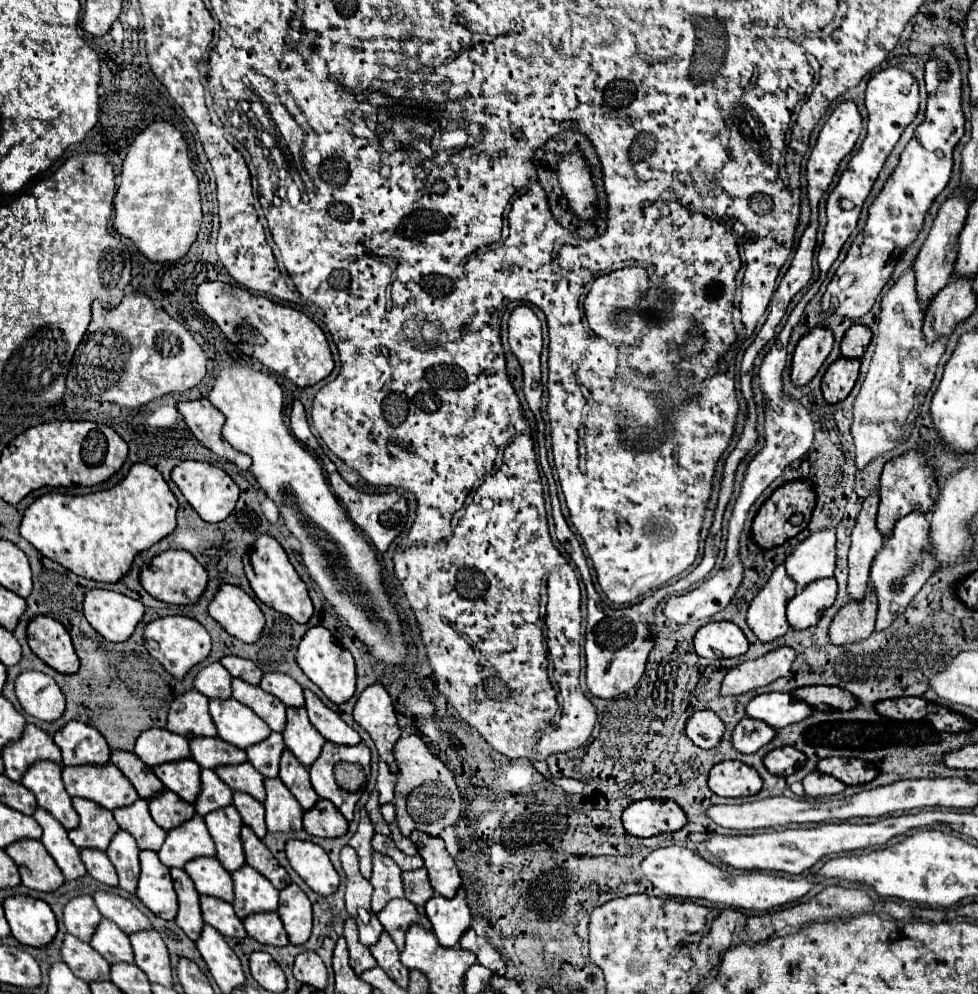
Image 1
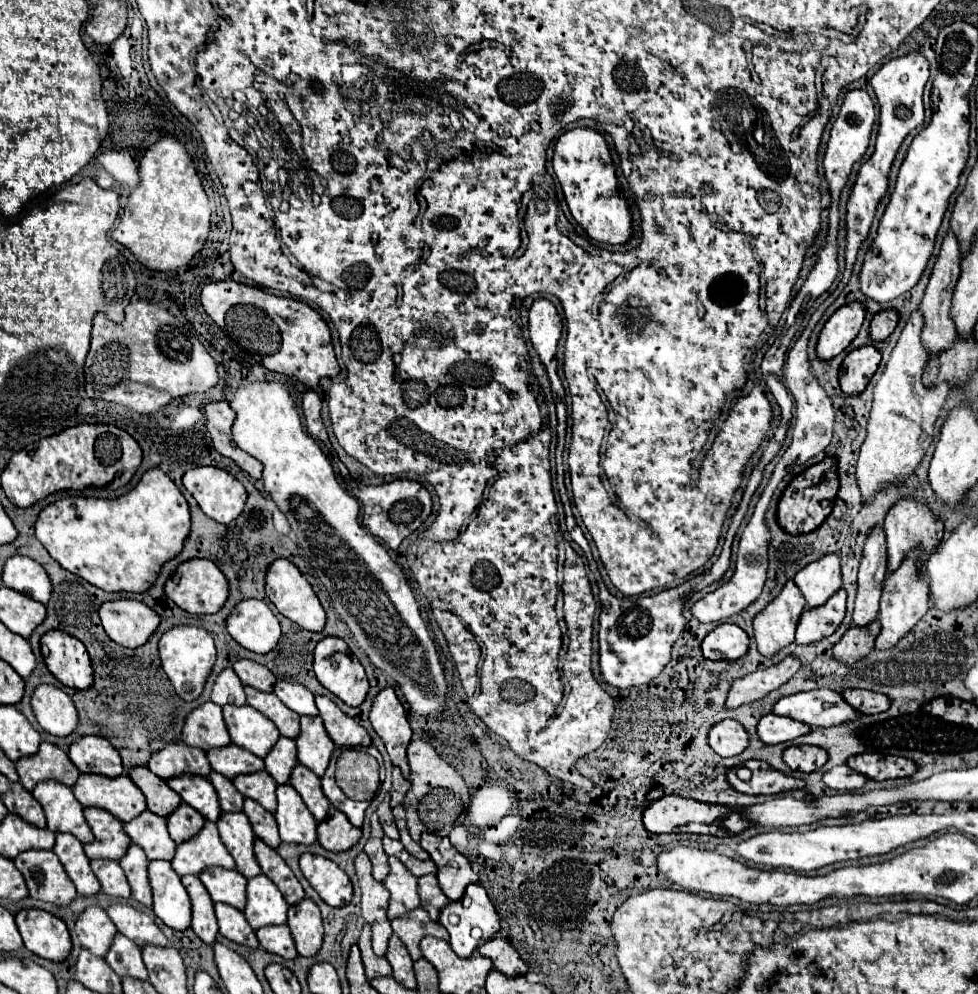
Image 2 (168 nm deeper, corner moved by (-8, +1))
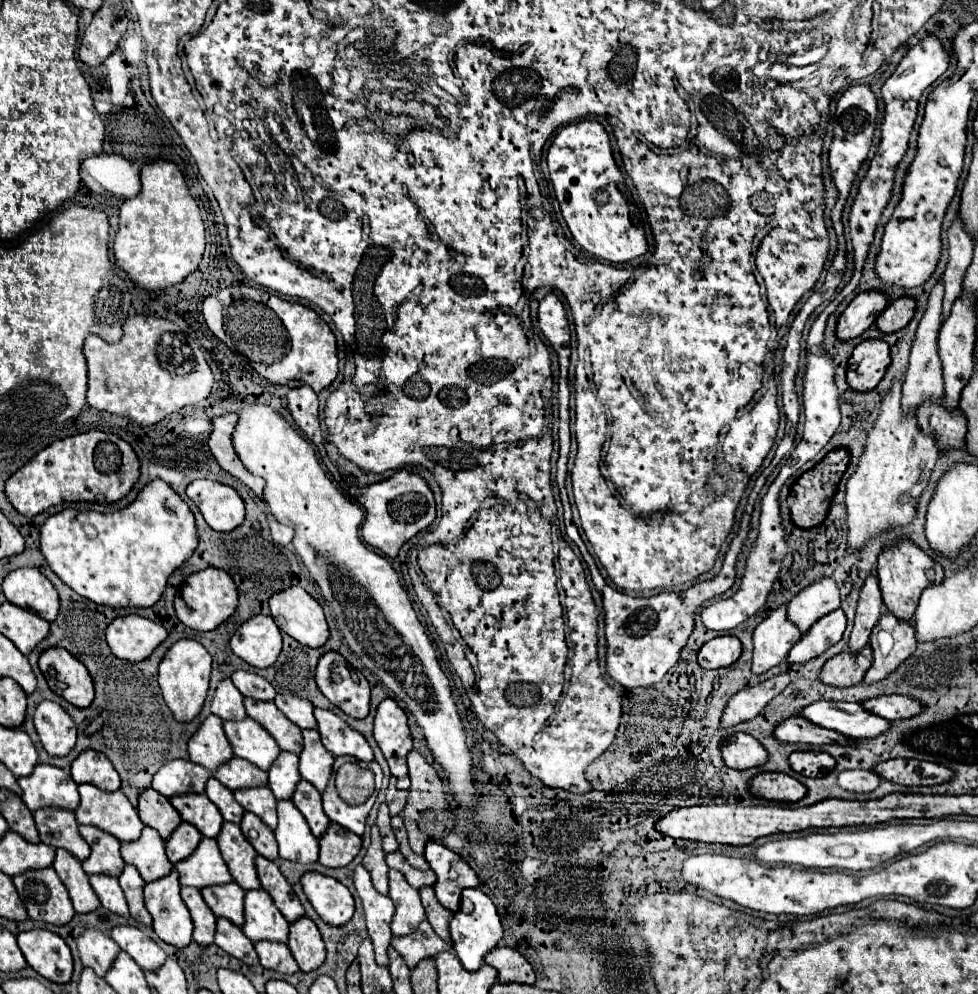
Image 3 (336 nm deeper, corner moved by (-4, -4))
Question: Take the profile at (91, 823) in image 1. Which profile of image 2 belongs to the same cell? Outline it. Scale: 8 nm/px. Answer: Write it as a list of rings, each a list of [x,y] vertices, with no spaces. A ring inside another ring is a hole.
[[[85,809],[85,819],[95,835],[95,841],[85,845],[85,855],[89,859],[113,859],[119,861],[131,839],[123,831],[123,823],[103,809]]]

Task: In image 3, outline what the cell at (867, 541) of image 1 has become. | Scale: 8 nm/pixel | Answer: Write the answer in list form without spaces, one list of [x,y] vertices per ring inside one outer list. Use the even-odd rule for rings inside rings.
[[[869,574],[865,578],[865,584],[859,594],[859,604],[855,612],[855,624],[849,636],[849,650],[859,652],[867,642],[873,626],[879,622],[879,616],[883,612],[883,600],[881,590],[877,586],[877,576]]]

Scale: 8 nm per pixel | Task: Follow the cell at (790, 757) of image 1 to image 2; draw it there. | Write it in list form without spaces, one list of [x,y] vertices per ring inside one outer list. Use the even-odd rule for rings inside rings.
[[[799,745],[799,747],[789,747],[783,753],[783,759],[793,771],[811,773],[827,763],[827,751],[813,745]]]

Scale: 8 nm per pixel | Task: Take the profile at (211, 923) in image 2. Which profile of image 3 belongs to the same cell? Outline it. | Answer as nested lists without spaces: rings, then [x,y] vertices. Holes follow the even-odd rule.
[[[183,886],[181,888],[181,896],[183,902],[187,904],[191,918],[193,918],[193,940],[201,946],[209,946],[213,944],[213,936],[215,936],[215,914],[211,912],[211,908],[205,904],[201,892],[197,888],[191,886]]]

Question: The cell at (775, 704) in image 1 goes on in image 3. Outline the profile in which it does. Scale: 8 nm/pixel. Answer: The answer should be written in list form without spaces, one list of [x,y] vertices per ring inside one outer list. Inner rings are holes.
[[[819,700],[803,710],[799,710],[801,718],[819,724],[823,728],[835,730],[847,738],[871,738],[885,732],[891,722],[883,720],[855,702],[833,702],[833,700]]]

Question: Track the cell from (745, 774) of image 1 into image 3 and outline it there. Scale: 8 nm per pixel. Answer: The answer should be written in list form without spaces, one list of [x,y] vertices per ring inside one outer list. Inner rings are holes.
[[[761,772],[749,782],[749,792],[773,802],[797,802],[805,796],[805,786],[789,774]]]

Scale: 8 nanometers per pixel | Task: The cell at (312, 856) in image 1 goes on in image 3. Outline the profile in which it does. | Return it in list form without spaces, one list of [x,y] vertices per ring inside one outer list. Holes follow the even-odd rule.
[[[305,872],[301,886],[315,912],[331,926],[343,926],[353,916],[353,896],[335,878],[321,872]]]

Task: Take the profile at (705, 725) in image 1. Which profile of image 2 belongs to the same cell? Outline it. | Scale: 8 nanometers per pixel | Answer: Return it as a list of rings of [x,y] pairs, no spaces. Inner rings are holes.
[[[725,719],[709,731],[709,745],[721,757],[735,757],[747,749],[749,735],[739,721]]]

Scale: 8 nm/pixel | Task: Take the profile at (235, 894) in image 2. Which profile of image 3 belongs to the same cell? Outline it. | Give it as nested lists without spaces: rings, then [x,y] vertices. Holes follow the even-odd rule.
[[[229,882],[229,884],[217,884],[217,886],[207,886],[201,890],[203,900],[207,906],[215,912],[215,916],[227,918],[233,924],[241,926],[243,924],[243,896],[245,890],[239,888],[239,884]]]

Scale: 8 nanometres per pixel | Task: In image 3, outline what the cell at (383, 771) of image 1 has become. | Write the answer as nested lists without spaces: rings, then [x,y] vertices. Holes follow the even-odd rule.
[[[391,778],[391,784],[387,788],[387,804],[389,804],[389,812],[391,816],[397,816],[403,808],[405,808],[405,800],[407,800],[409,792],[407,790],[399,790],[395,786],[395,778]]]

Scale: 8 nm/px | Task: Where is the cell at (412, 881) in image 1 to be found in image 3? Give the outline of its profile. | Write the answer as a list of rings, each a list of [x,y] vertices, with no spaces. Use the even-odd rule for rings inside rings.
[[[431,886],[421,888],[419,894],[421,894],[421,900],[423,900],[423,908],[425,908],[427,920],[433,926],[435,934],[441,936],[443,940],[449,940],[449,944],[451,944],[451,936],[447,932],[447,924],[449,924],[449,920],[451,920],[453,914],[445,906],[441,906],[441,902],[435,898],[435,892],[433,892]]]

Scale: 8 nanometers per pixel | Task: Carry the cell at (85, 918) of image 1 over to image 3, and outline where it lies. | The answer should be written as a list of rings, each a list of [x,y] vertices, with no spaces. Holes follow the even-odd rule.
[[[87,928],[79,938],[77,938],[77,948],[79,948],[79,956],[83,966],[89,966],[95,970],[95,974],[105,976],[105,972],[111,968],[115,956],[119,954],[119,946],[115,944],[115,940],[101,932],[101,930],[93,930]]]

